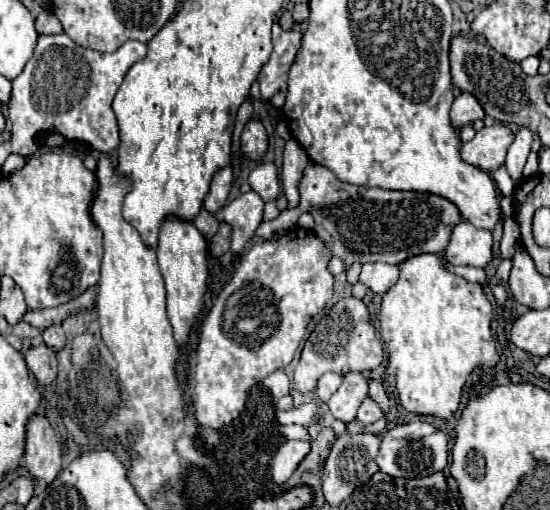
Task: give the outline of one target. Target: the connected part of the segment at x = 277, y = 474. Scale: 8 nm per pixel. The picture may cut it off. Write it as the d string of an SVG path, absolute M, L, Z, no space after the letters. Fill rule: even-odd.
M286 441L272 459L272 479L278 485L284 485L290 475L296 471L298 463L308 455L310 443L306 441Z

